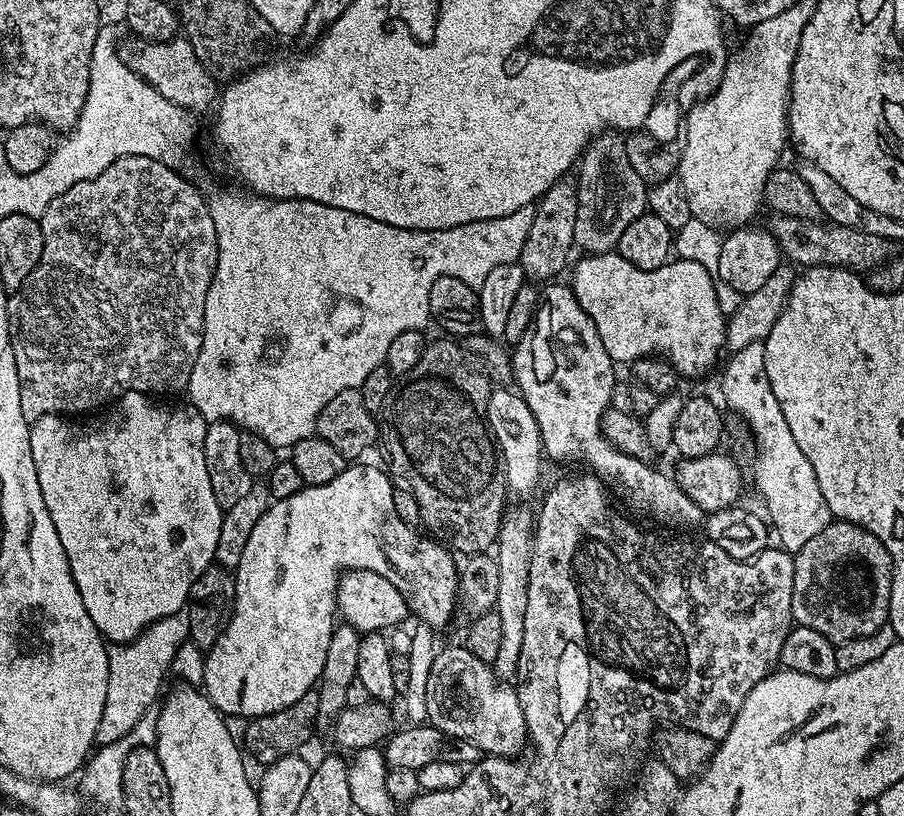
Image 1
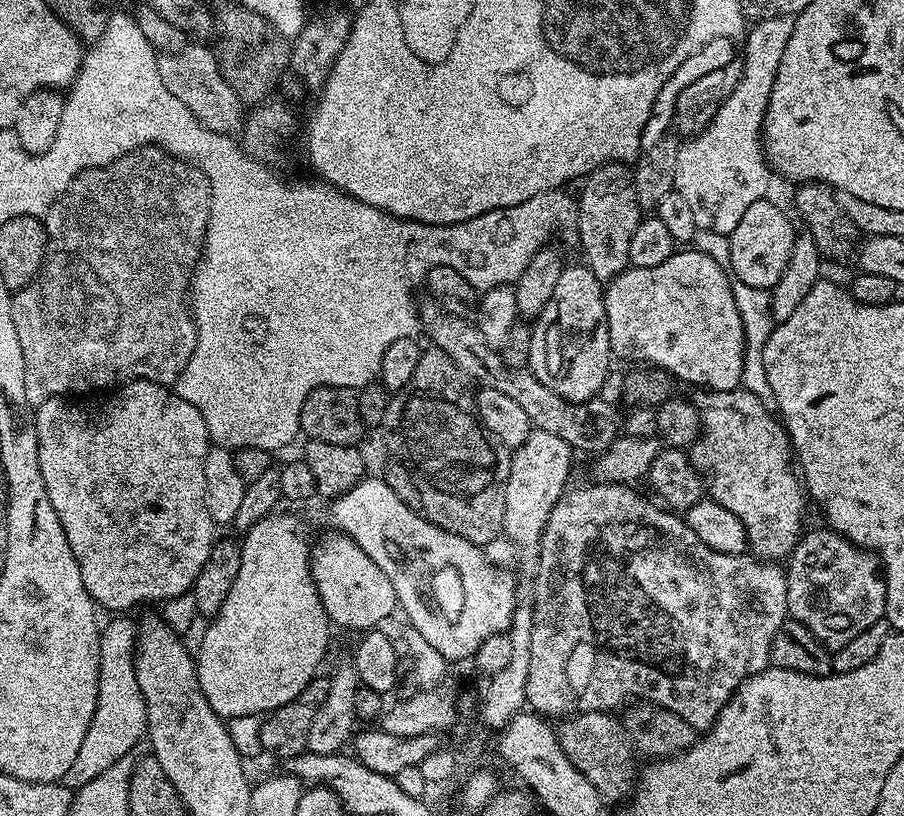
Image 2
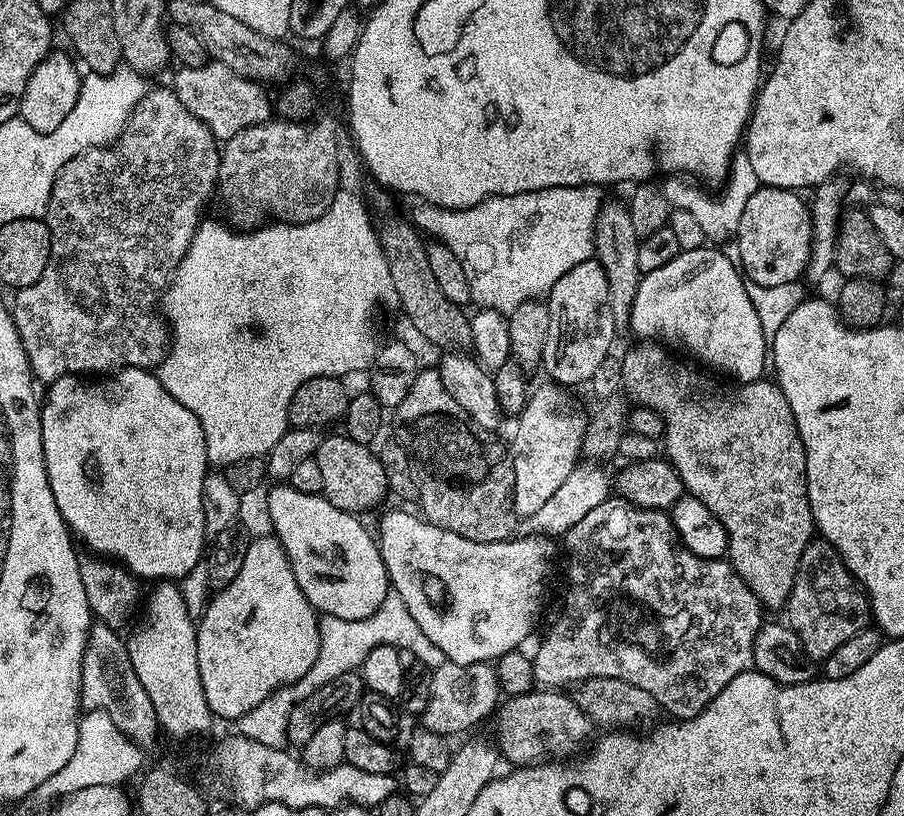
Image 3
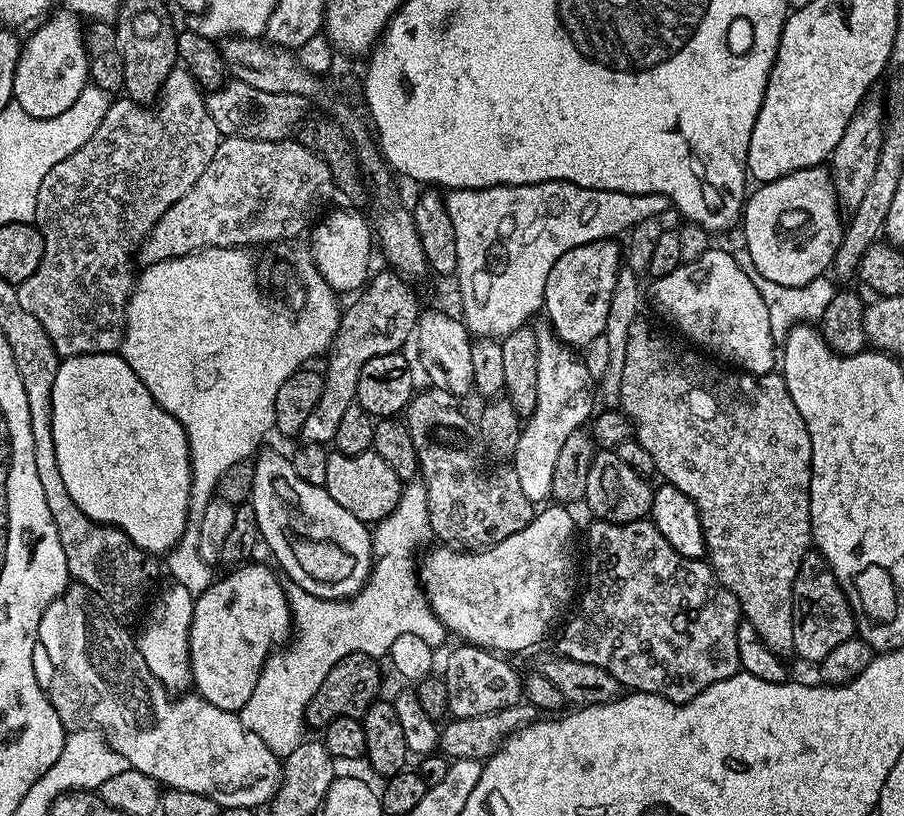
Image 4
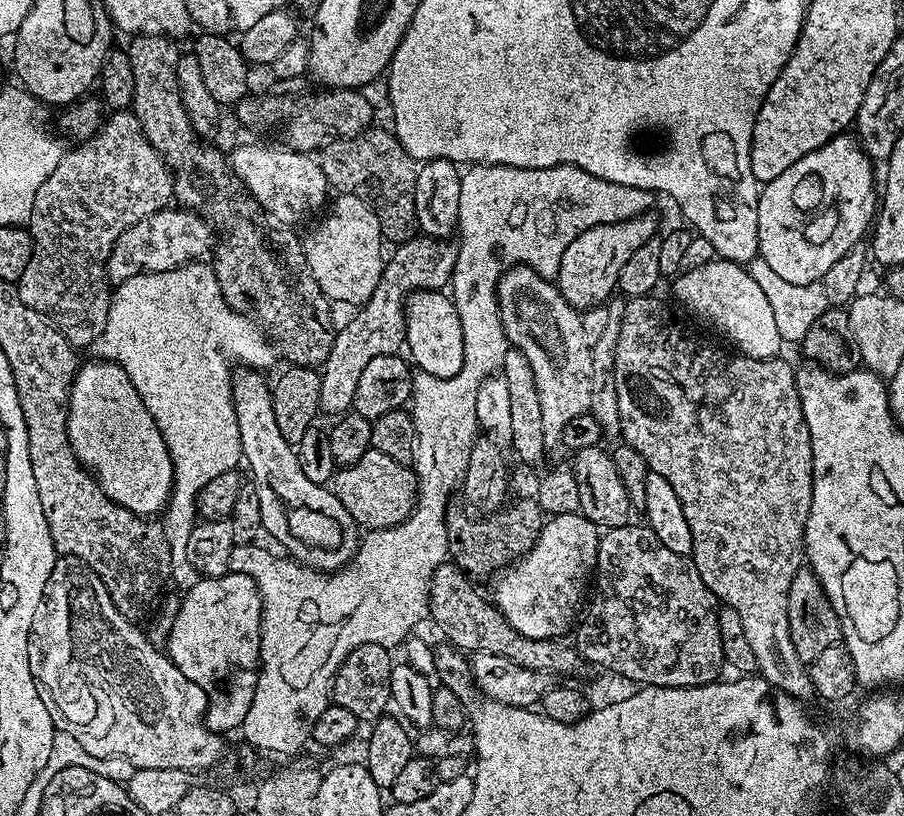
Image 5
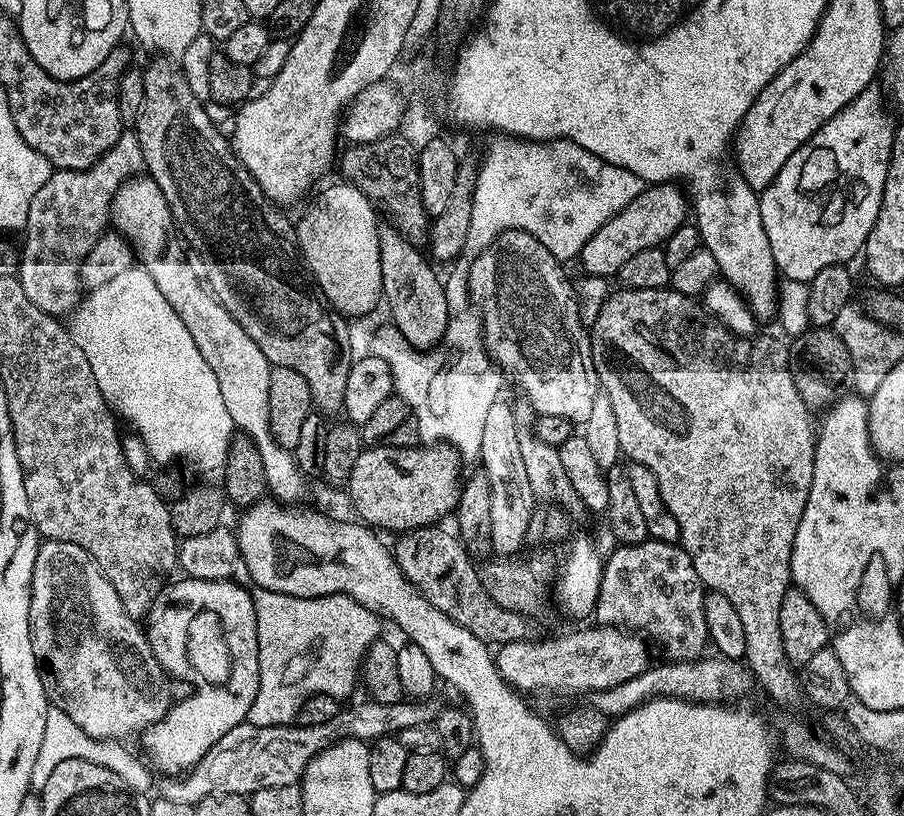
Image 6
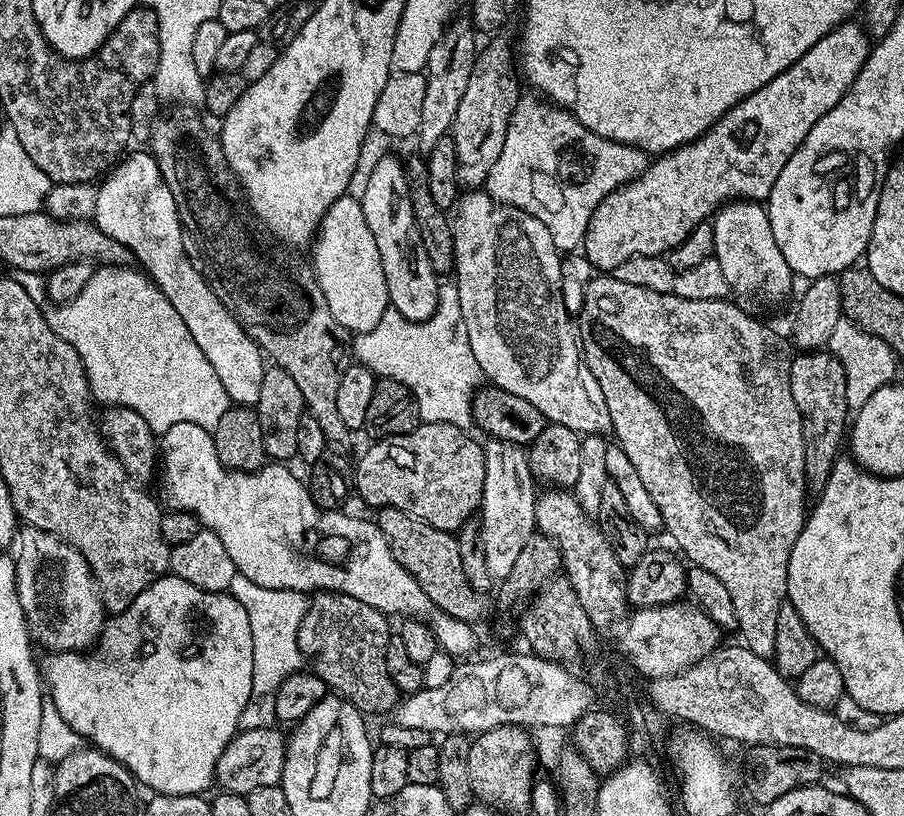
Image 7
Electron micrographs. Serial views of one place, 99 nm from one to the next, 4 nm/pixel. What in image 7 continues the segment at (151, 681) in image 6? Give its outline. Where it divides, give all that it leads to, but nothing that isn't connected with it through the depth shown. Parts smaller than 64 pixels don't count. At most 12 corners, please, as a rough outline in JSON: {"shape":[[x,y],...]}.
{"shape":[[16,534],[16,589],[35,643],[91,649],[106,609],[62,538]]}

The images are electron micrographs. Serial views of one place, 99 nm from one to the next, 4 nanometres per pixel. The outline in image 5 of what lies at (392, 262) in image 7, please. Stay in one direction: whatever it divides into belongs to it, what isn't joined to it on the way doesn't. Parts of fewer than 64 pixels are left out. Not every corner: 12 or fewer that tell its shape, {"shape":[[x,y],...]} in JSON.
{"shape":[[413,290],[404,302],[406,352],[443,380],[466,349],[451,295]]}

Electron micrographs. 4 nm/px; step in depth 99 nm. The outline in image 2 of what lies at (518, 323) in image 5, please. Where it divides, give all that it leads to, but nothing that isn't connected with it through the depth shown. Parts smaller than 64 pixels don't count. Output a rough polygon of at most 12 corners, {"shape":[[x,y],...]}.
{"shape":[[529,431],[504,483],[503,535],[535,553],[574,450]]}

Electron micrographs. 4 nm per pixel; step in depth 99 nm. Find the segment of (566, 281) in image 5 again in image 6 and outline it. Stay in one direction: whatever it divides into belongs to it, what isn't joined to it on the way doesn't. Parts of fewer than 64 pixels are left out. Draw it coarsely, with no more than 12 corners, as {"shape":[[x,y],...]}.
{"shape":[[653,184],[588,239],[578,264],[615,277],[685,224],[689,197]]}

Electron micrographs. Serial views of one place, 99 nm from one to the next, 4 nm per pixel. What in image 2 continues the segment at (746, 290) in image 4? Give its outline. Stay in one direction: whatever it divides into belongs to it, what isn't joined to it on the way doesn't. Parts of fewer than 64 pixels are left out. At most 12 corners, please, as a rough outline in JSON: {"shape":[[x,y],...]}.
{"shape":[[677,250],[607,285],[612,354],[729,392],[746,375],[725,265]]}

